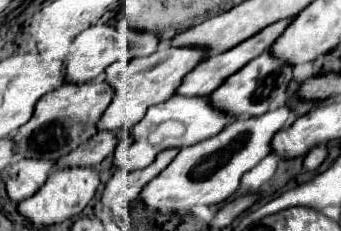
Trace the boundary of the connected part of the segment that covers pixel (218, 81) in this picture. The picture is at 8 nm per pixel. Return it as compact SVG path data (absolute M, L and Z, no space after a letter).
M292 19L278 21L278 23L274 23L274 25L266 27L266 29L262 29L262 31L256 33L254 37L242 41L240 45L232 47L230 51L224 51L224 53L220 53L220 55L214 55L214 57L204 59L202 63L198 63L198 65L182 79L182 85L178 87L178 95L184 95L184 97L202 97L202 95L210 95L210 93L212 93L216 87L220 87L230 75L234 75L238 69L242 69L248 61L252 61L252 59L258 57L260 53L264 53L264 51L278 39L278 35L286 29L286 25L288 25L290 21L292 21Z

